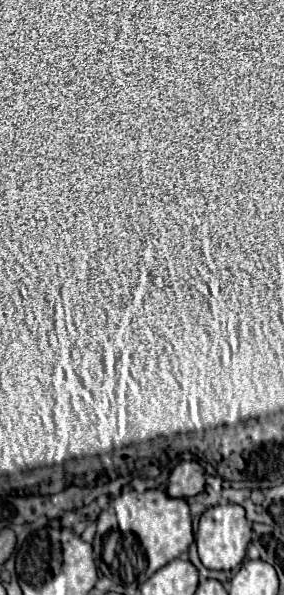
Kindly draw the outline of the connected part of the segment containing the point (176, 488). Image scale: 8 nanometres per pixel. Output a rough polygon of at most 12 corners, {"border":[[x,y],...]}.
{"border":[[179,461],[167,477],[169,497],[205,489],[205,469]]}

